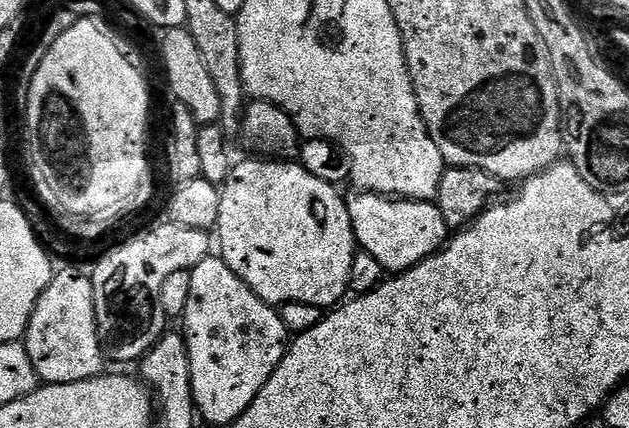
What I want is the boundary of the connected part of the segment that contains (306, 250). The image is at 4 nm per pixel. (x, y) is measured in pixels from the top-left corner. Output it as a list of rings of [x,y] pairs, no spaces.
[[[246,157],[243,163],[235,162],[231,166],[230,176],[220,190],[216,247],[232,273],[244,280],[252,293],[271,305],[302,302],[323,309],[333,309],[347,298],[350,291],[348,273],[352,273],[356,240],[346,199],[335,184],[312,177],[298,161]]]

